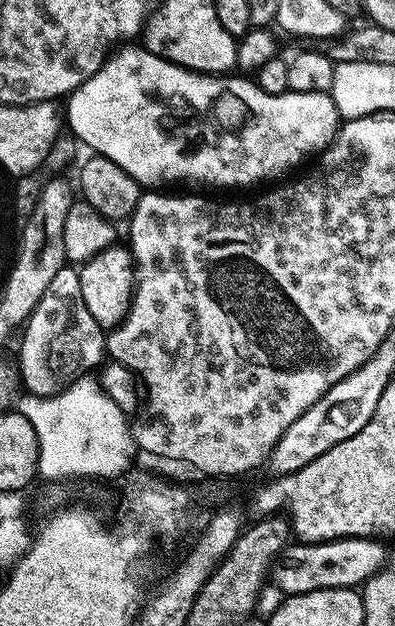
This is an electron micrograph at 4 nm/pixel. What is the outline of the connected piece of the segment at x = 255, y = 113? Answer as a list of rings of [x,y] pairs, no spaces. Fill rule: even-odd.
[[[125,46],[117,50],[122,50],[122,52],[114,51],[106,59],[105,65],[94,76],[87,78],[87,82],[79,85],[68,97],[69,120],[67,116],[67,128],[82,145],[85,143],[90,148],[88,150],[90,153],[111,158],[111,162],[123,166],[123,170],[127,170],[127,174],[131,174],[131,178],[135,178],[138,184],[146,189],[157,190],[165,186],[161,184],[177,184],[180,180],[190,180],[193,184],[210,184],[213,188],[249,188],[252,184],[263,183],[264,180],[274,179],[273,181],[276,181],[278,178],[281,178],[276,178],[276,176],[281,176],[284,172],[291,171],[296,164],[303,163],[312,152],[314,154],[324,152],[325,147],[337,135],[339,117],[337,108],[333,105],[332,95],[324,92],[291,91],[284,92],[278,96],[267,94],[252,79],[242,78],[237,74],[217,75],[191,72],[187,68],[181,68],[177,64],[165,60],[162,56],[151,54],[148,48],[144,46],[133,47],[137,46]]]

